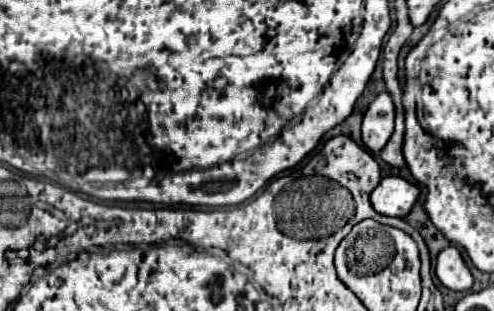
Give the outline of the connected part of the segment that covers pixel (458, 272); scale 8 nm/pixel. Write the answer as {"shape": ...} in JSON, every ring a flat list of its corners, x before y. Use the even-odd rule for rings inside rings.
{"shape":[[447,246,439,252,435,274,449,290,469,290,473,284,473,276,455,246]]}

